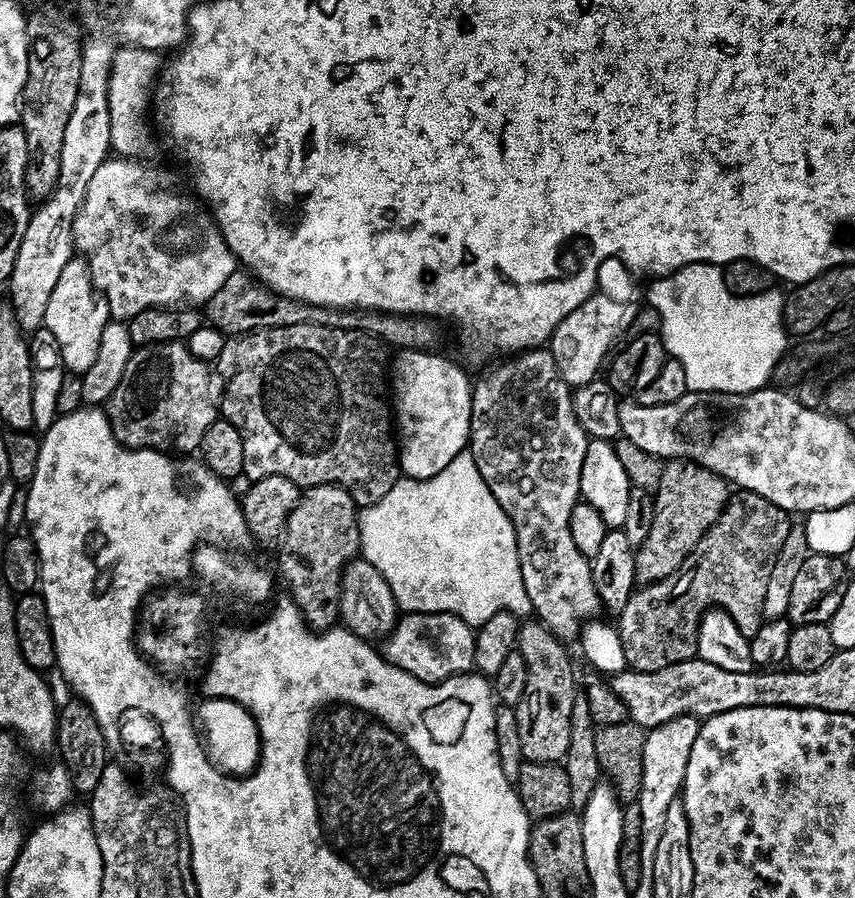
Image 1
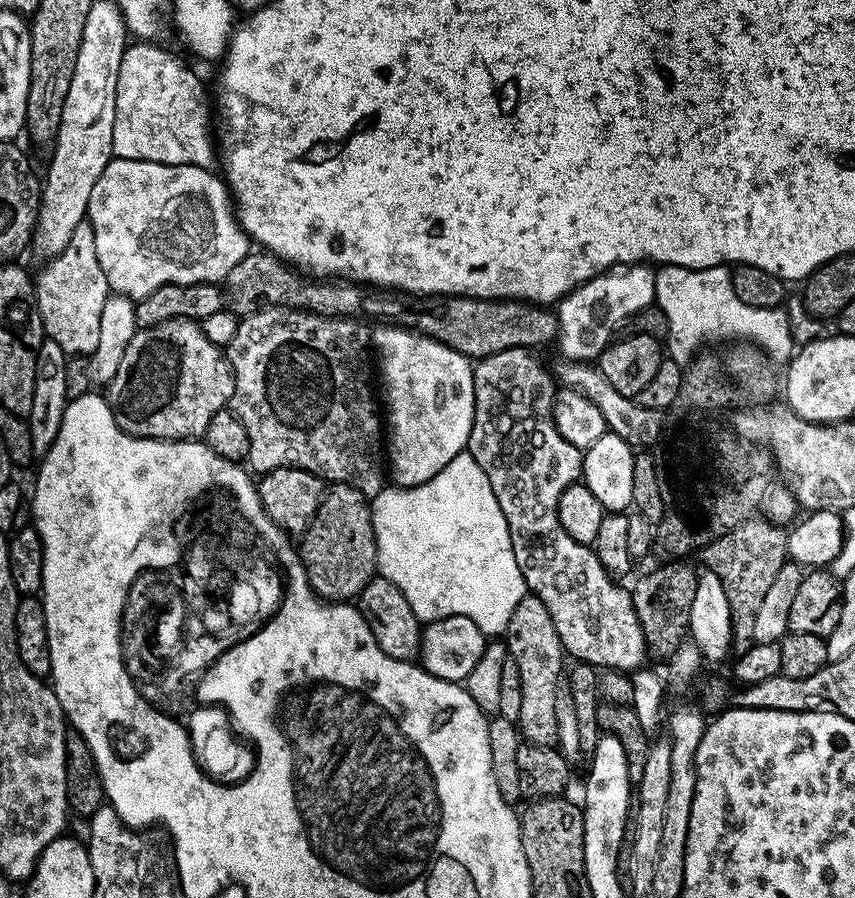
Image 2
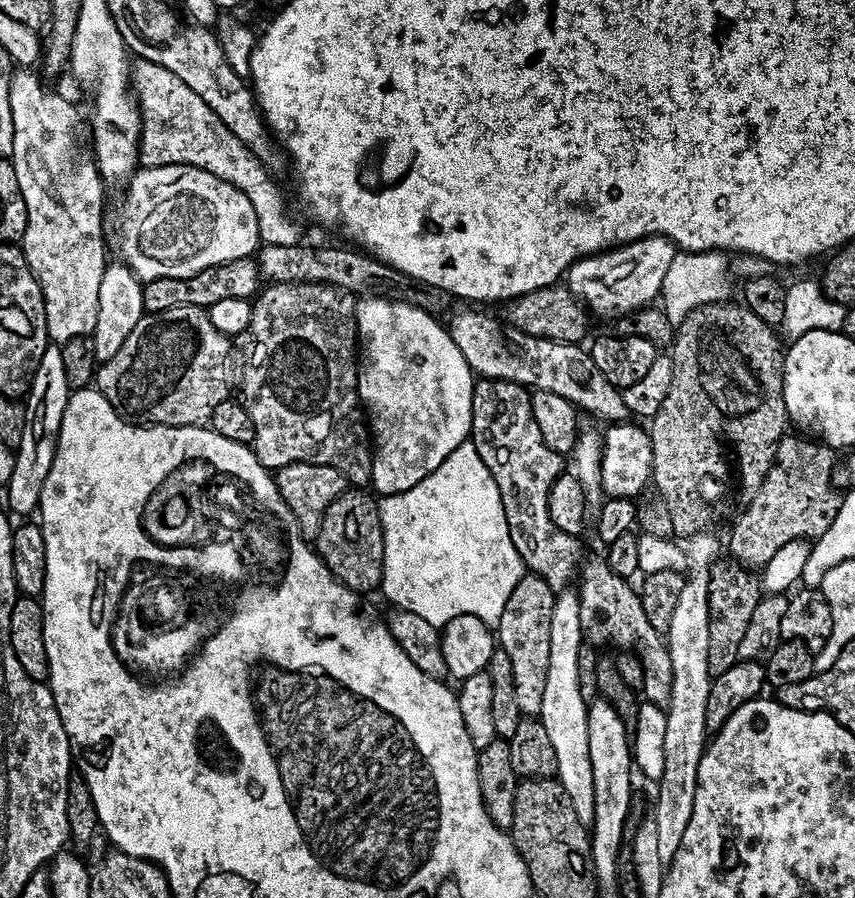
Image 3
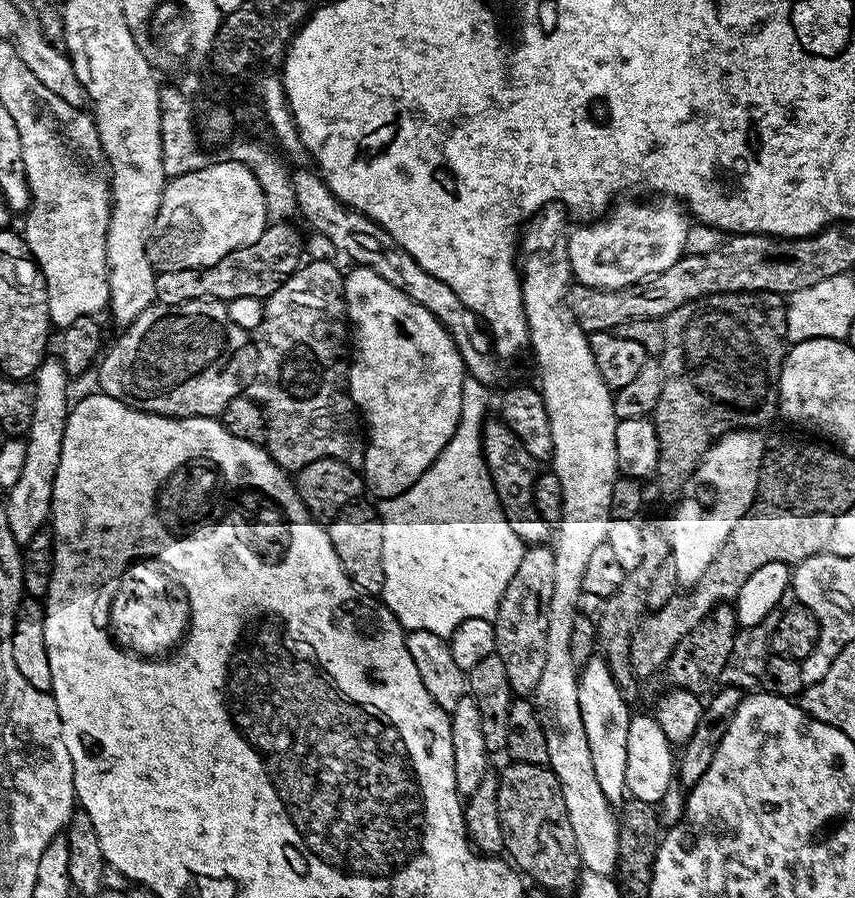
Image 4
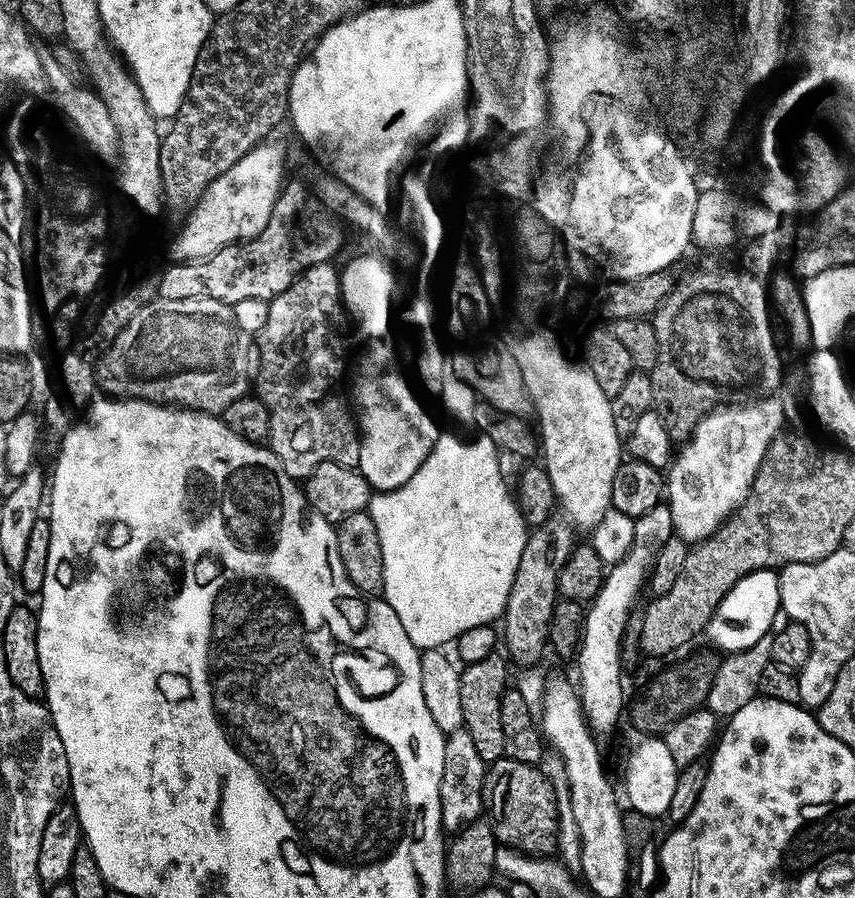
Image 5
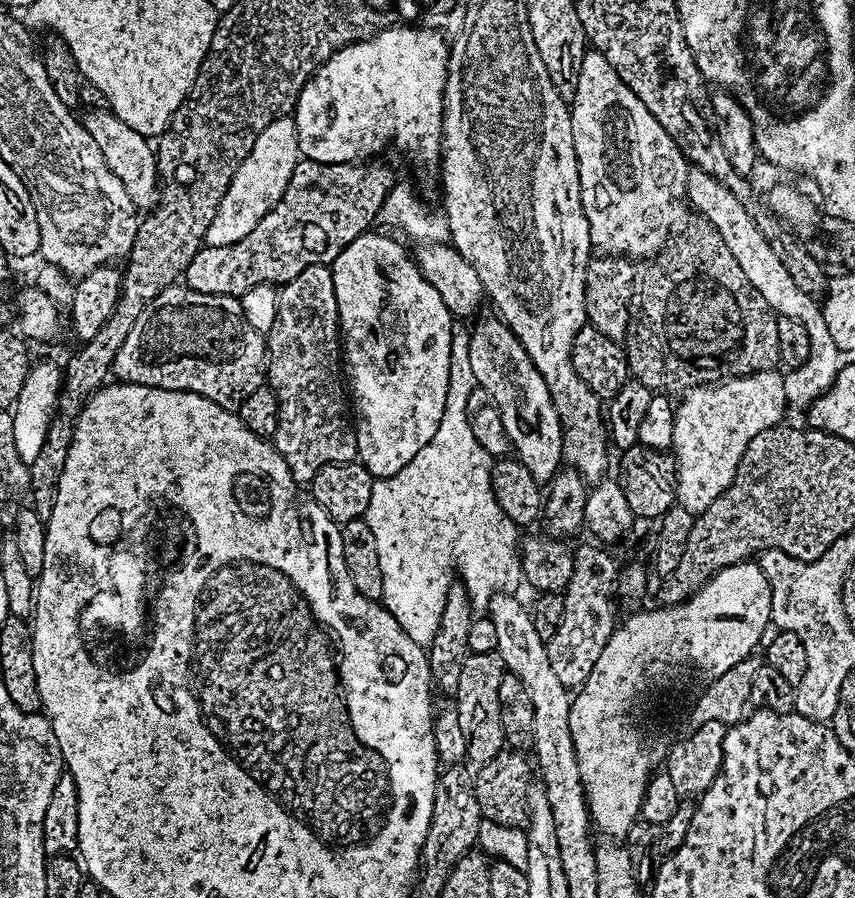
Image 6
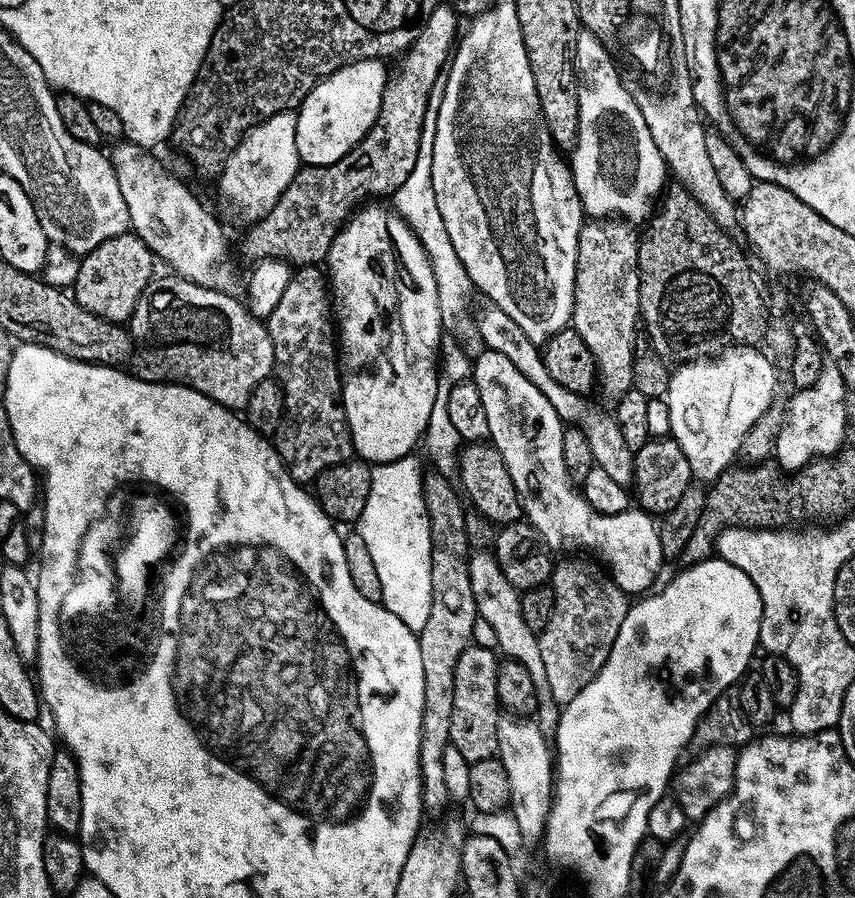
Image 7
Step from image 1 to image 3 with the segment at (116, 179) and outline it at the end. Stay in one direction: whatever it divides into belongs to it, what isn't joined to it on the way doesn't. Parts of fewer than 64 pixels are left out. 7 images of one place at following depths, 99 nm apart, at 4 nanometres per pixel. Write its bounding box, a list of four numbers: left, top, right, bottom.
[116,165,261,282]

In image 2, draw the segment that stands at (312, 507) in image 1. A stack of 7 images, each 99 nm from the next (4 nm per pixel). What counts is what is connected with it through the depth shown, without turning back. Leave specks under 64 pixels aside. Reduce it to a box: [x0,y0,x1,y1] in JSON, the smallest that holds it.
[298,483,377,602]

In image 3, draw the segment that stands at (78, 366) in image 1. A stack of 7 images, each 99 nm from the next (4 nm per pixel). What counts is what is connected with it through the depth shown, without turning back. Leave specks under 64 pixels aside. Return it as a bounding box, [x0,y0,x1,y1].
[8,70,106,345]

